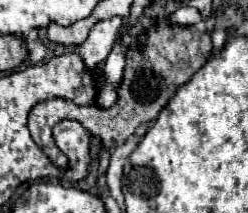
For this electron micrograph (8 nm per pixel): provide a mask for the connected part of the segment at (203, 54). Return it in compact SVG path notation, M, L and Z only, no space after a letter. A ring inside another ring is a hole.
M154 21L147 29L147 33L139 33L137 37L139 47L129 47L125 53L125 71L121 85L117 87L117 101L109 108L99 106L77 106L69 100L56 98L37 103L28 117L28 129L33 141L45 150L48 157L57 167L65 168L68 164L67 157L56 146L52 129L53 125L63 119L81 121L91 135L101 137L103 145L113 149L115 145L123 145L141 125L151 123L157 119L159 111L169 103L175 95L177 87L187 83L191 75L201 69L213 51L211 33L201 33L195 25L181 27L175 23L159 23ZM155 25L155 29L153 29ZM59 100L59 101L54 101Z

